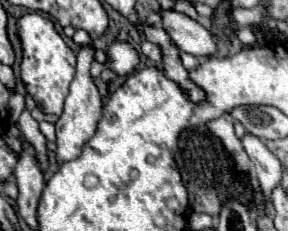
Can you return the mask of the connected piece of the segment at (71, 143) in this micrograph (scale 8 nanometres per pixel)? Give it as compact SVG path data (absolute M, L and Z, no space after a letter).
M90 44L80 46L76 60L78 60L78 64L76 64L76 74L74 74L74 80L70 86L70 94L66 96L64 112L56 122L56 142L58 142L56 158L58 158L58 162L68 162L68 160L74 160L76 156L80 156L82 146L96 132L96 124L102 116L102 98L90 76L90 64L94 60L94 46L90 46Z

